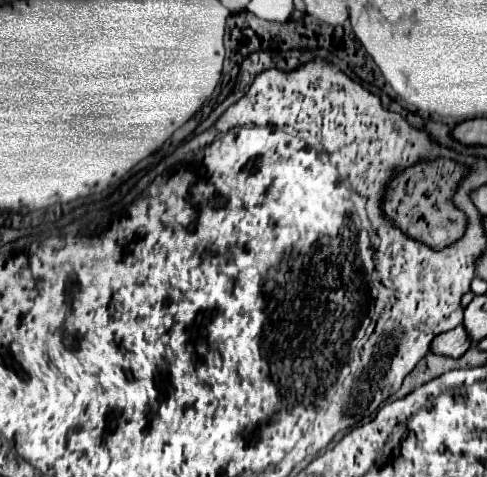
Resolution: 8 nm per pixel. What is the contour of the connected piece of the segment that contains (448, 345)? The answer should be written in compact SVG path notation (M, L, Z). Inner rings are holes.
M456 327L452 331L440 333L432 343L430 343L430 351L436 355L444 355L444 357L460 357L468 351L470 347L470 339L464 331L464 327Z

